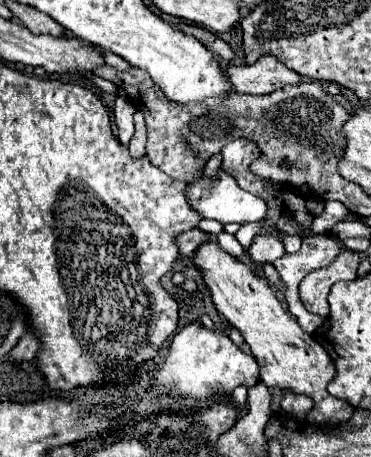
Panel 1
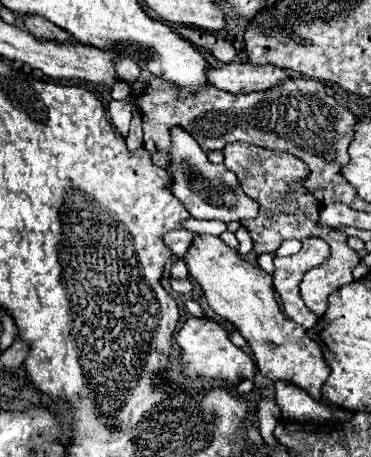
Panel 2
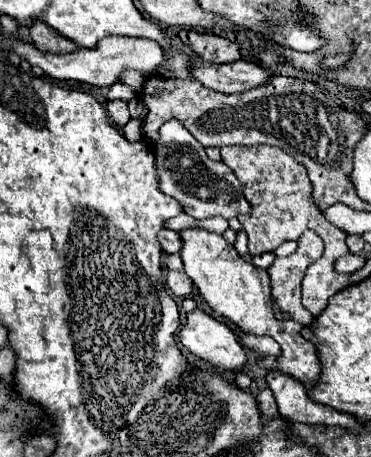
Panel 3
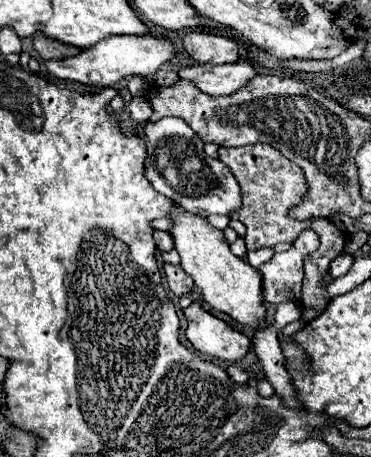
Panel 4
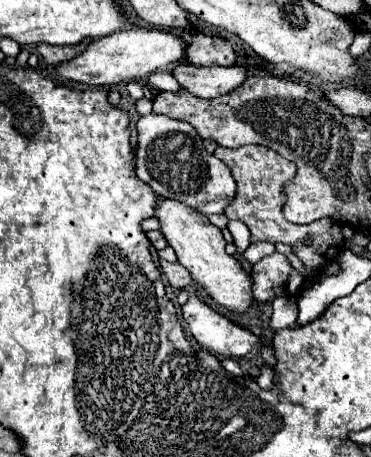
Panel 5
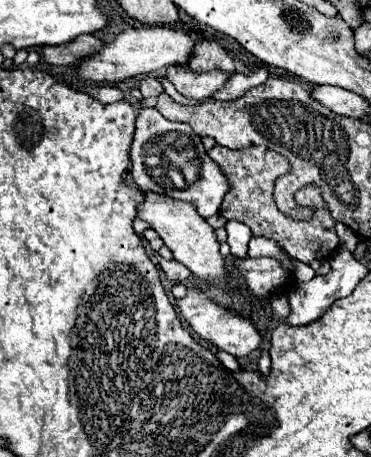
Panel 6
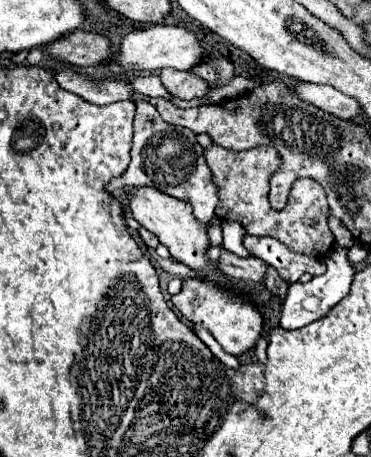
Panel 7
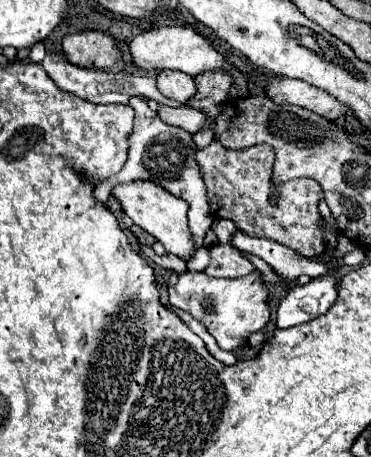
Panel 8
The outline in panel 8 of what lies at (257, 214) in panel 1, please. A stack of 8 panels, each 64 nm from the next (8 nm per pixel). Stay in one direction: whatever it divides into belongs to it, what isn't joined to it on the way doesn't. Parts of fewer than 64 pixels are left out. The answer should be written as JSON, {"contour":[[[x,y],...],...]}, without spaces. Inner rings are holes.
{"contour":[[[132,96],[128,106],[134,108],[136,116],[134,116],[134,128],[128,136],[128,160],[122,166],[122,170],[108,178],[106,182],[98,184],[94,188],[94,198],[102,204],[108,202],[110,196],[110,188],[122,182],[132,182],[132,180],[152,180],[156,184],[160,184],[162,188],[166,188],[168,192],[172,192],[174,196],[182,198],[188,202],[190,206],[190,214],[188,214],[188,228],[192,232],[192,242],[196,244],[196,248],[202,246],[202,240],[206,236],[206,230],[212,224],[212,214],[208,208],[208,198],[206,198],[206,188],[204,182],[200,180],[200,168],[196,168],[194,164],[194,154],[196,148],[192,144],[192,134],[176,128],[176,126],[168,126],[160,120],[160,116],[156,112],[152,112],[146,104],[144,98],[140,96]]]}

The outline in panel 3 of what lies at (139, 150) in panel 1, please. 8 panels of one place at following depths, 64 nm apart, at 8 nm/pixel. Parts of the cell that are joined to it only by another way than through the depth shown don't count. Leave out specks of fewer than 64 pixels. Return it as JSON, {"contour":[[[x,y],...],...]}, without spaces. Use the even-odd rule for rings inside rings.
{"contour":[[[130,120],[126,126],[124,126],[124,134],[130,142],[136,142],[142,138],[142,122],[140,120]]]}

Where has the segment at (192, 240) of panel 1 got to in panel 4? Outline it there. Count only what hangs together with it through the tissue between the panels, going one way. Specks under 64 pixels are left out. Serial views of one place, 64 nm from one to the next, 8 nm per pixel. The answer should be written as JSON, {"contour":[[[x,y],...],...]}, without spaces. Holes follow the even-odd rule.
{"contour":[[[154,230],[154,242],[156,242],[156,248],[158,250],[164,250],[164,252],[168,252],[168,250],[172,250],[174,248],[174,244],[172,244],[172,236],[168,234],[168,232],[162,232],[162,230]]]}

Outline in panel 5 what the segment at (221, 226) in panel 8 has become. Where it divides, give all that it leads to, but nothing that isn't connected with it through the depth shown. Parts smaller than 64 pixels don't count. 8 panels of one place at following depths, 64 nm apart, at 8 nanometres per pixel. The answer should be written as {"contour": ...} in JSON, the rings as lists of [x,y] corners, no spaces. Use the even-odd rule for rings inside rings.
{"contour":[[[230,220],[228,222],[228,230],[232,234],[232,242],[234,242],[238,254],[244,254],[244,250],[250,246],[250,232],[248,232],[248,228],[238,220]]]}

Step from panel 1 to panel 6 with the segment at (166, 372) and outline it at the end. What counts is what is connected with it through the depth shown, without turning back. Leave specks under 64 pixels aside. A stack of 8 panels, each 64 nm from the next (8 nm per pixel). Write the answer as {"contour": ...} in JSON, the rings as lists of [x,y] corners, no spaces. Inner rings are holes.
{"contour":[[[188,288],[186,296],[180,298],[180,300],[176,300],[176,304],[180,308],[180,314],[192,326],[192,330],[198,332],[200,338],[206,340],[208,344],[212,344],[212,346],[216,346],[216,348],[220,348],[220,350],[236,356],[236,358],[246,356],[246,354],[250,354],[252,350],[256,350],[260,346],[262,338],[260,338],[260,334],[256,330],[256,324],[250,318],[246,318],[242,314],[236,314],[236,312],[232,312],[228,308],[218,306],[200,288]]]}

